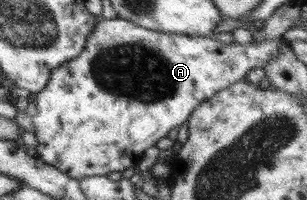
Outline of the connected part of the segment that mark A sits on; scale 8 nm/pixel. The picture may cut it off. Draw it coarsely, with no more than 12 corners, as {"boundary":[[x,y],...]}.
{"boundary":[[96,23],[28,97],[37,158],[122,173],[284,37]]}

